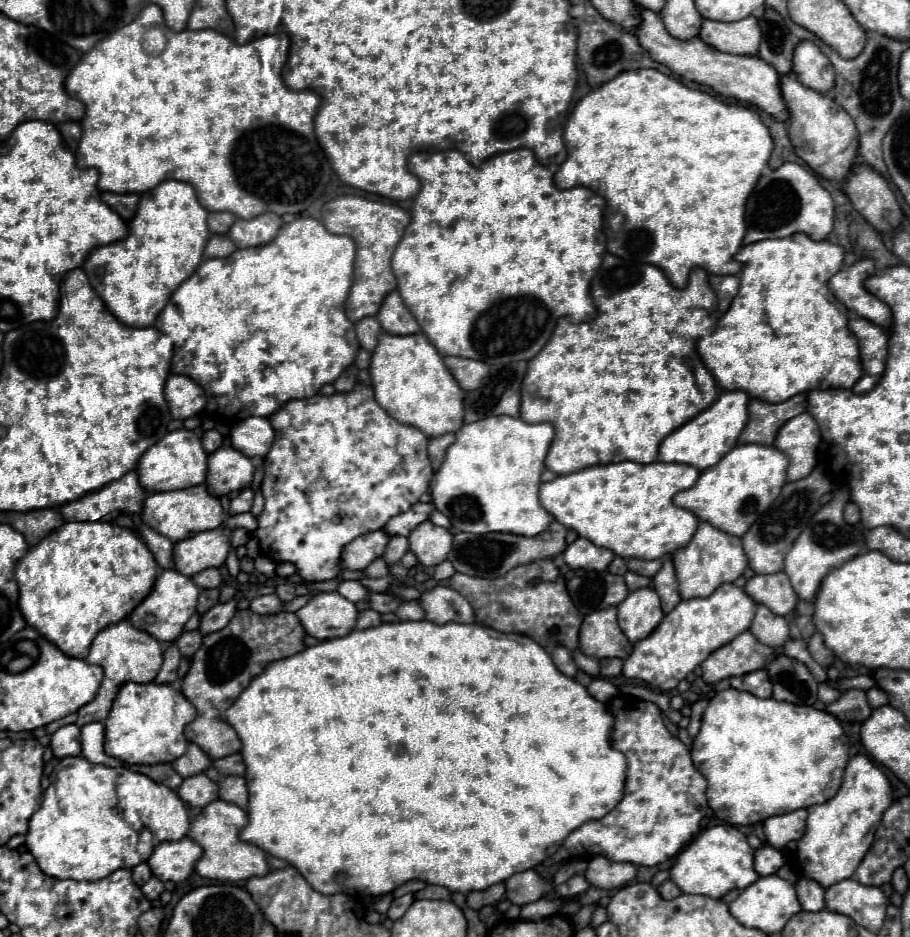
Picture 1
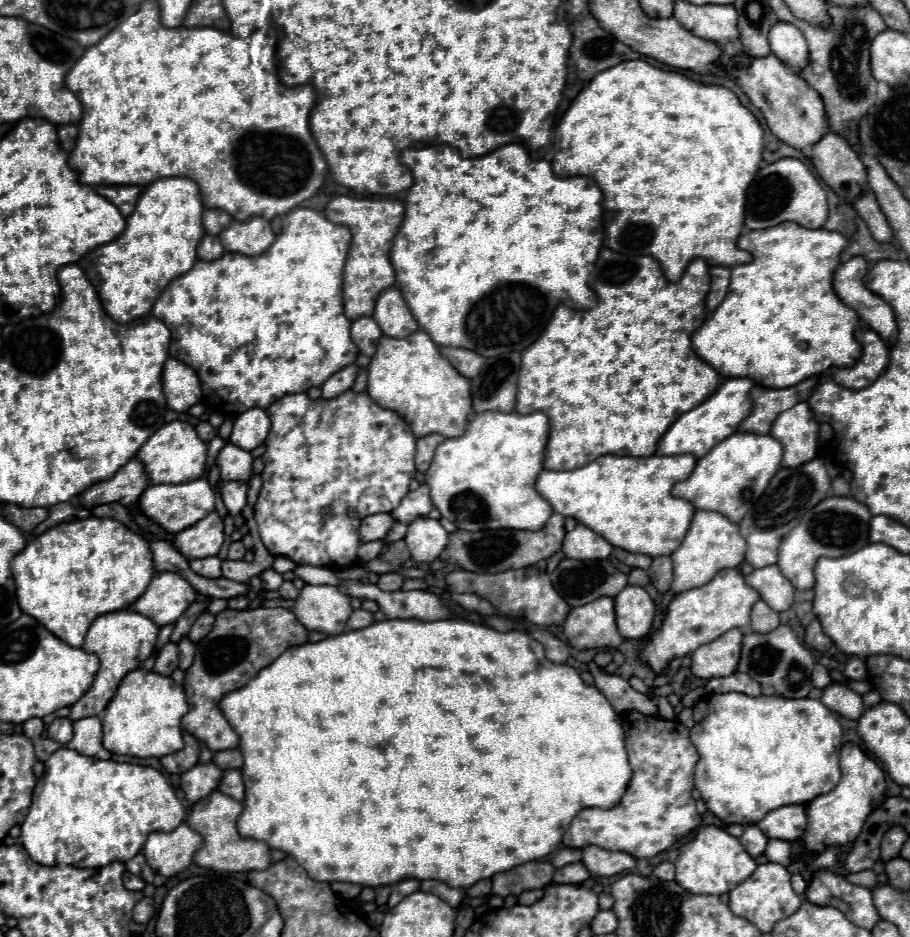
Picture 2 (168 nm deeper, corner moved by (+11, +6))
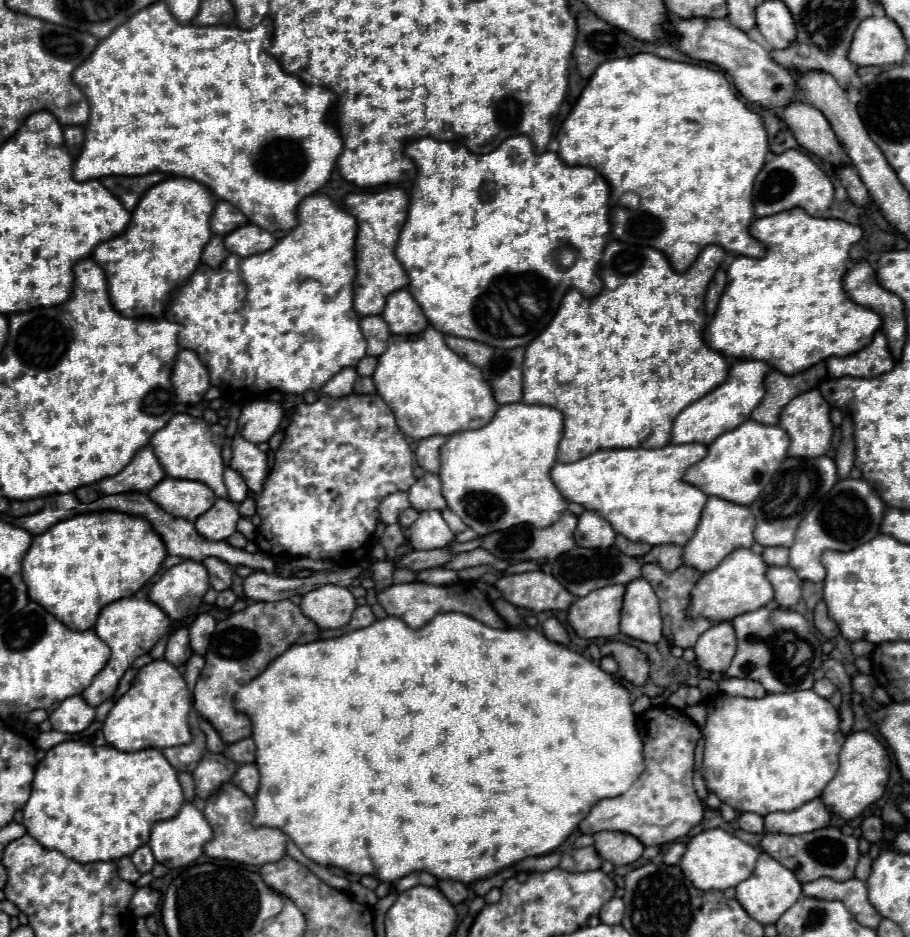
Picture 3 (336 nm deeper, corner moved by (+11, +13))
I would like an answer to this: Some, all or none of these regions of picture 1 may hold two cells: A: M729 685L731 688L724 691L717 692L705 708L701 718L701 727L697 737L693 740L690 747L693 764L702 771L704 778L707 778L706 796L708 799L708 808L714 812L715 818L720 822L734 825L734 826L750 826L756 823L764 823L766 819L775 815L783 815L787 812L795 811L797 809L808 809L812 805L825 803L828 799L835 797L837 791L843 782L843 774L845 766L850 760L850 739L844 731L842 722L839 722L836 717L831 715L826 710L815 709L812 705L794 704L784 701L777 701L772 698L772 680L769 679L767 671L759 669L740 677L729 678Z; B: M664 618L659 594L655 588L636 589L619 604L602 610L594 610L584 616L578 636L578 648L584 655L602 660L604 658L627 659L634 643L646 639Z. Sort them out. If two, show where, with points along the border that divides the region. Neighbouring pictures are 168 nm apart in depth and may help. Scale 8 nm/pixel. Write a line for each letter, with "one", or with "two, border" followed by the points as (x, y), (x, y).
A: two, border (731, 688), (746, 690), (762, 698), (771, 698)
B: two, border (617, 606), (618, 626), (633, 643)

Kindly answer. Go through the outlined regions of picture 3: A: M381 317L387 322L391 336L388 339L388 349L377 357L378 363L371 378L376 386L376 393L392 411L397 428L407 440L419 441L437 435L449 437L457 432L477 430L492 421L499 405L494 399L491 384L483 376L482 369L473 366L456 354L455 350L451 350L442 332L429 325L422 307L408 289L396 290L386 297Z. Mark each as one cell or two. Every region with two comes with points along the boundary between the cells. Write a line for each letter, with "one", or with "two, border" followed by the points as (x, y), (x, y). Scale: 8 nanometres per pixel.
A: two, border (428, 324), (422, 331), (415, 334), (391, 335)

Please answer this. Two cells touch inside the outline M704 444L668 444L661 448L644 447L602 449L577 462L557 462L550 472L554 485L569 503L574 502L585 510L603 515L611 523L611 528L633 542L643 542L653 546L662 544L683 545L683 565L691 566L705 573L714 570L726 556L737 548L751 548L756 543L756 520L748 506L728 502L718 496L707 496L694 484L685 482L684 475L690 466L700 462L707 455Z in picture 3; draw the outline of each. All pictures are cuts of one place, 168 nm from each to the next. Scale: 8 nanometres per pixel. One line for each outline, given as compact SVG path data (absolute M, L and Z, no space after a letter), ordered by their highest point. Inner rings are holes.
M696 442L671 443L668 446L653 449L644 447L602 449L577 462L557 462L550 474L554 485L564 495L564 499L569 503L580 504L585 510L603 515L611 523L611 528L628 540L650 544L652 547L662 544L686 545L696 533L702 510L709 496L694 484L685 482L684 475L690 466L703 460L707 452L704 444Z
M718 496L708 497L694 537L683 545L683 565L696 568L702 573L714 570L732 551L741 547L751 548L756 543L756 525L748 506L740 506Z

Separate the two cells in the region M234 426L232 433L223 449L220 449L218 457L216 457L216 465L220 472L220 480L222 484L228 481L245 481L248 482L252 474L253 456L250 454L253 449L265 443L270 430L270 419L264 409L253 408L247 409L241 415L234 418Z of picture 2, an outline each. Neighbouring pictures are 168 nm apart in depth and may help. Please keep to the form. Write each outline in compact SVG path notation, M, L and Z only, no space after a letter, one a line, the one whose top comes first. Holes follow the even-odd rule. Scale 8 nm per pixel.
M247 409L234 419L229 443L248 452L265 443L271 423L264 409Z
M227 441L216 457L216 465L220 472L222 484L228 481L248 482L252 474L253 456L248 451L236 447Z

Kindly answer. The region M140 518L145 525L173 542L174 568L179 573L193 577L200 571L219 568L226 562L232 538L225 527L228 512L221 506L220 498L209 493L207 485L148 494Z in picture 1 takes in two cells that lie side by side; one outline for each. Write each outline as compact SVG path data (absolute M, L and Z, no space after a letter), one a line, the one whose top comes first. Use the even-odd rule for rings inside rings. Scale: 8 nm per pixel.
M201 484L188 489L148 494L144 499L140 518L145 525L164 535L174 544L188 539L189 536L196 533L201 533L201 531L220 528L220 526L225 525L228 512L224 511L221 506L220 498L211 495L207 485Z
M225 525L201 531L174 543L174 568L187 577L209 568L221 567L231 547L230 531Z

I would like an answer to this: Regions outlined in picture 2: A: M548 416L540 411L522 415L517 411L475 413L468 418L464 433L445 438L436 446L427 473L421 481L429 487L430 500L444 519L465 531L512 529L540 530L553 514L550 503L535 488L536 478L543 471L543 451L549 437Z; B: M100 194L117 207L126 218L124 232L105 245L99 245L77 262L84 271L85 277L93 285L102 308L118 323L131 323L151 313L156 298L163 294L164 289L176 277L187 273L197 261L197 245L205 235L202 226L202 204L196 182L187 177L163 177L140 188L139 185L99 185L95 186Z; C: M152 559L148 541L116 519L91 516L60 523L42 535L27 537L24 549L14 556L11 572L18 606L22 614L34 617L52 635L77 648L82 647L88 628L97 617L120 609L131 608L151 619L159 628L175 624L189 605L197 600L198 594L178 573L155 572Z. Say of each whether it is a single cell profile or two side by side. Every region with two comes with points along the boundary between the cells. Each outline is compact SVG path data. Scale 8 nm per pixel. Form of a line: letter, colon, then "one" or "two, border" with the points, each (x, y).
A: one
B: two, border (143, 188), (139, 192), (127, 218)
C: two, border (155, 572), (142, 594), (130, 605), (131, 607)

